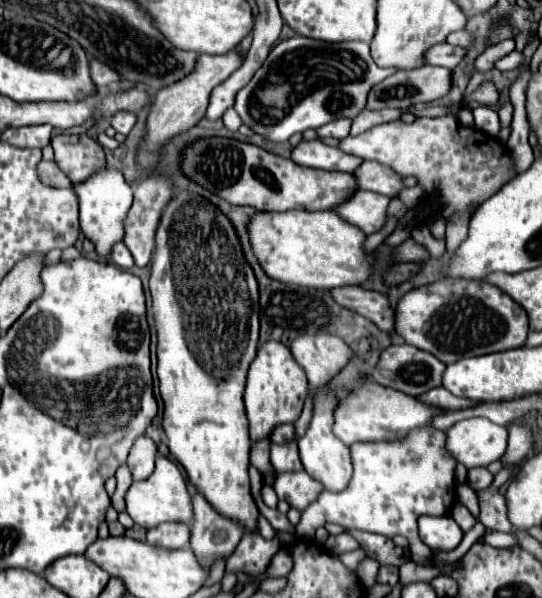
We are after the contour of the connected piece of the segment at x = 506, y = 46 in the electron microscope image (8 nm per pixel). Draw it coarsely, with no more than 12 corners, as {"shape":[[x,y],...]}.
{"shape":[[501,40],[477,58],[479,72],[491,70],[515,48],[515,40]]}

